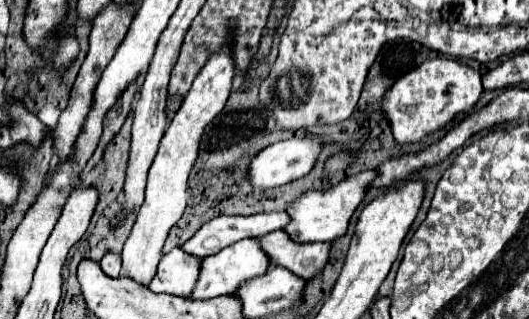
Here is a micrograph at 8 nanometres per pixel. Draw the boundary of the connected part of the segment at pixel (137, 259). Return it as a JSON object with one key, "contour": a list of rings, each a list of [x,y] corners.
{"contour":[[[225,45],[217,55],[211,55],[207,65],[199,71],[199,75],[193,81],[193,87],[189,89],[187,97],[183,99],[179,111],[175,113],[171,125],[167,127],[167,131],[161,139],[159,151],[157,151],[155,161],[149,169],[147,187],[145,187],[145,201],[137,213],[135,225],[133,225],[131,235],[127,237],[123,253],[121,253],[125,277],[133,279],[135,283],[139,283],[143,287],[147,287],[147,283],[151,283],[151,279],[155,275],[155,269],[159,265],[163,243],[167,239],[169,229],[179,221],[179,217],[185,211],[187,177],[189,177],[189,171],[197,159],[201,133],[203,133],[205,125],[211,123],[211,119],[223,109],[223,105],[231,93],[233,77],[235,77],[235,69],[233,69],[229,47]]]}

